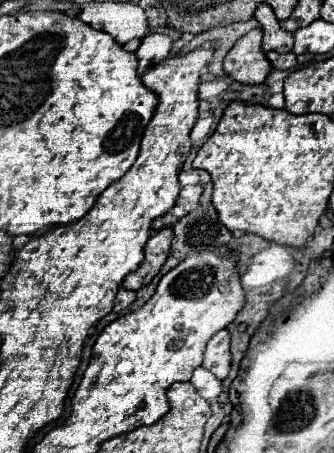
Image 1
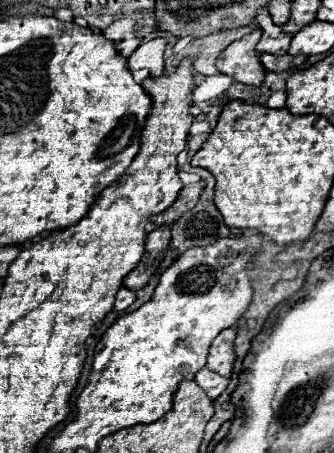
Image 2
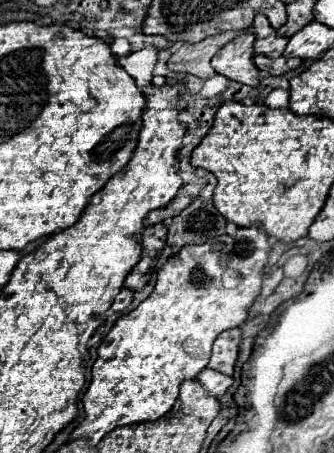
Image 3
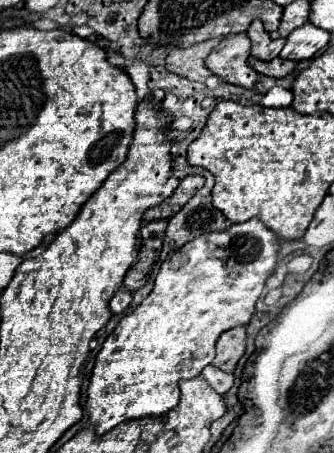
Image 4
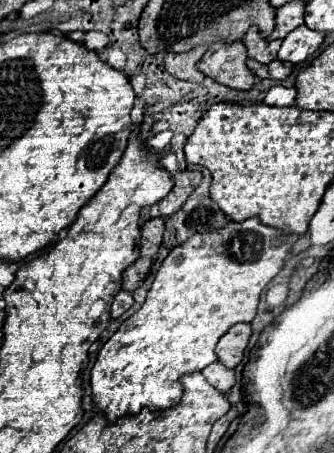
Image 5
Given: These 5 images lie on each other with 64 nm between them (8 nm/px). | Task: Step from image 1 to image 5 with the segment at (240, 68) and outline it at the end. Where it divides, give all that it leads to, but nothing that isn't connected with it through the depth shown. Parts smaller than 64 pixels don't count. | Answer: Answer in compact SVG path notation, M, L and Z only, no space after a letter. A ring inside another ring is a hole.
M214 42L208 46L196 68L200 68L204 76L212 78L218 84L234 90L250 90L254 86L254 76L248 70L246 60L248 56L242 42Z

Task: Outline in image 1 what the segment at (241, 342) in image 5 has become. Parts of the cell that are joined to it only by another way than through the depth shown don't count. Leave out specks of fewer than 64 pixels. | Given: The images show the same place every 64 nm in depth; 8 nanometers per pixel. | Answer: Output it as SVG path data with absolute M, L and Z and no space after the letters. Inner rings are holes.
M220 330L206 346L204 352L204 368L208 368L210 372L214 372L220 380L224 380L230 372L230 332L228 330Z

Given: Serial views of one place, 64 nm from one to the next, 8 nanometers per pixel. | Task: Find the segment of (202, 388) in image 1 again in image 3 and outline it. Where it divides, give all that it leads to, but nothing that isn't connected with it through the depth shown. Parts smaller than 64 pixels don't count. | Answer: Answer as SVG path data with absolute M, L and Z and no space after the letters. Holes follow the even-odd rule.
M204 368L198 376L198 380L202 382L202 386L212 392L212 396L222 396L230 386L232 386L232 376L224 376L212 368Z

